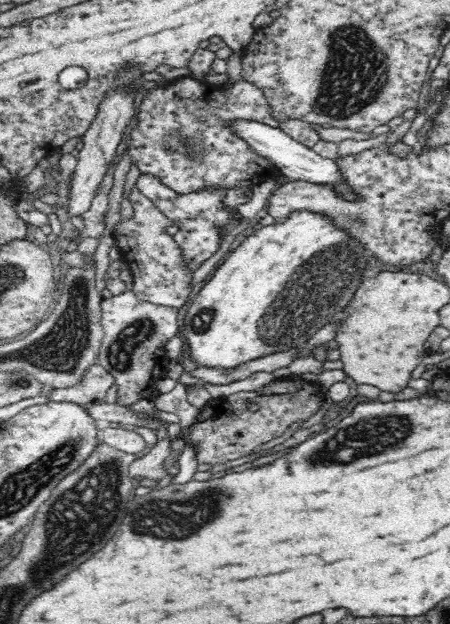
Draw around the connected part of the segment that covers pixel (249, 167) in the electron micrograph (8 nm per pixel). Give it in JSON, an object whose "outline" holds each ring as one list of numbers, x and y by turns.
{"outline":[[183,77,151,90,143,98,138,114,139,124,130,134,128,154,143,174,161,179,163,184,181,195,199,192,203,188,229,190,232,186,248,186,281,175,274,162,255,154,233,129,233,120,259,122,279,128,293,140,312,148,321,139,312,126,301,120,277,121,264,93,243,80,229,88]]}

